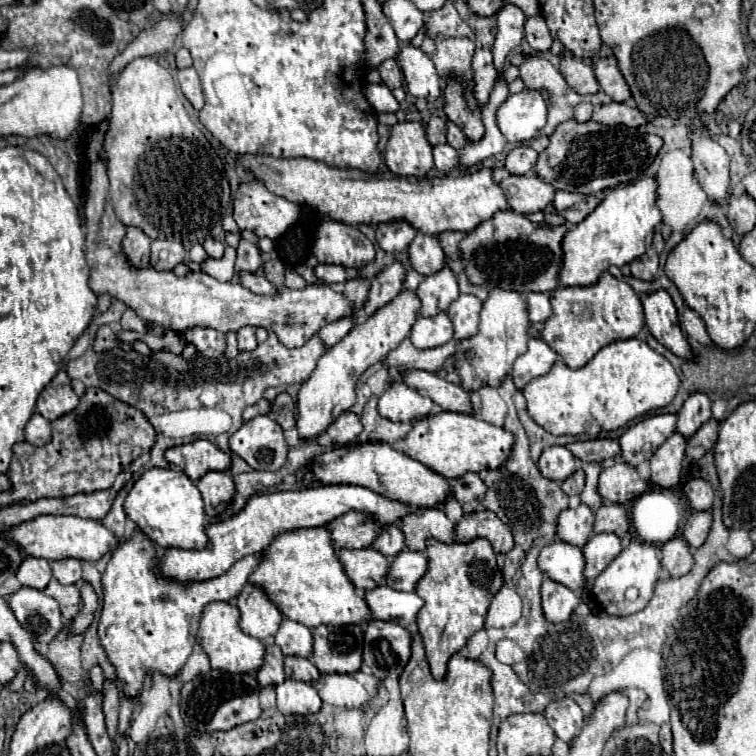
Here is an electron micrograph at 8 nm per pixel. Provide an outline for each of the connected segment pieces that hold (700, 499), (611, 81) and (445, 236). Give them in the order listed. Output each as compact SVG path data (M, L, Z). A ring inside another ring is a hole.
M693 478L683 486L685 502L691 510L709 510L713 504L713 490L703 478Z
M607 56L607 58L601 58L595 66L593 66L593 72L597 76L597 82L601 86L601 90L611 96L615 102L627 102L631 98L629 94L629 88L617 68L617 60L613 56Z
M443 232L439 236L439 242L441 242L441 248L445 252L445 256L449 260L459 260L459 240L463 238L465 234L463 232Z

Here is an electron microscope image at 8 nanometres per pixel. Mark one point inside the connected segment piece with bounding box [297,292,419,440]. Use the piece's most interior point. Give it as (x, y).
(330, 390)

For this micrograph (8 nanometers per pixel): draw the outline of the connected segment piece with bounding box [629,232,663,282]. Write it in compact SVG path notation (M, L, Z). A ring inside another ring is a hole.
M655 232L651 248L641 258L637 258L629 264L631 266L631 276L637 278L637 280L643 280L643 282L653 282L655 276L657 276L657 270L659 270L661 250L663 250L663 238L661 238L659 232Z

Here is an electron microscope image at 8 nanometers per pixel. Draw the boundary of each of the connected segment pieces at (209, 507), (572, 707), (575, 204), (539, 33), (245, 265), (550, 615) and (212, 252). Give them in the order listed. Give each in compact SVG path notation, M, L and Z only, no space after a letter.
M207 472L195 482L195 486L203 496L207 516L217 516L231 502L235 492L231 480L233 478L227 472Z
M571 698L553 700L545 708L545 720L553 728L555 736L567 744L571 744L585 724L585 716L581 708Z
M555 192L553 206L559 216L563 216L569 224L583 222L599 204L597 196L591 194L573 194L573 192Z
M531 16L525 20L525 40L529 42L529 46L533 50L539 50L539 52L547 52L551 48L551 32L543 20L543 16Z
M241 238L237 246L237 262L235 262L235 272L245 270L245 272L257 272L261 268L261 254L259 248L247 240Z
M543 578L541 606L543 606L543 614L545 614L547 622L557 624L557 622L569 620L569 616L577 604L579 604L579 596L575 592L571 592L563 584L557 584L549 578Z
M211 236L205 238L203 248L205 248L205 252L207 252L211 258L221 258L221 256L223 256L223 250L225 250L225 246L223 246L221 242L217 242L215 238L211 238Z

